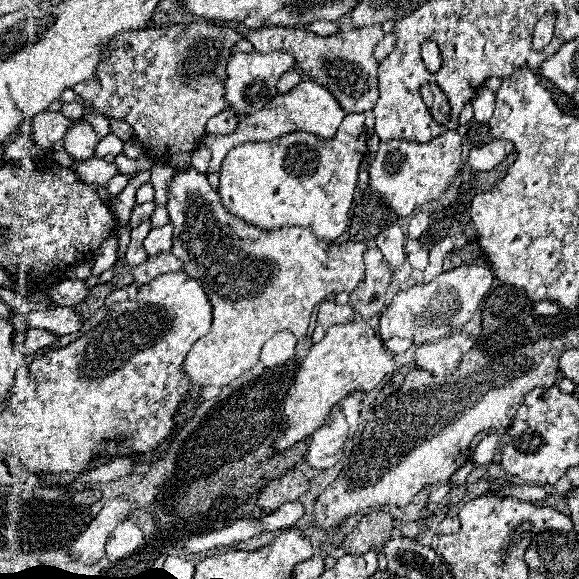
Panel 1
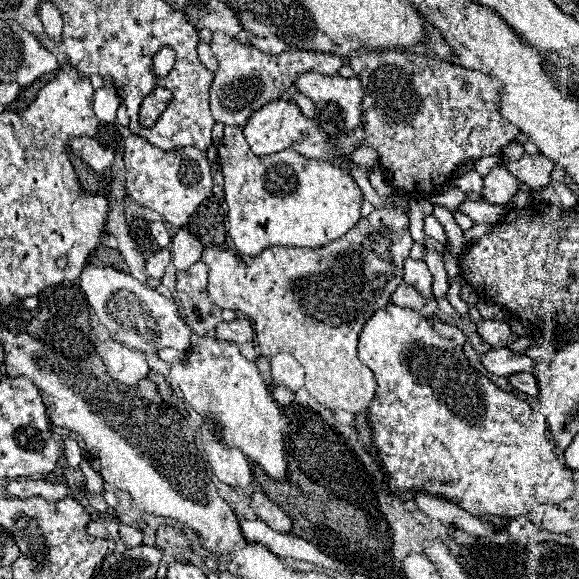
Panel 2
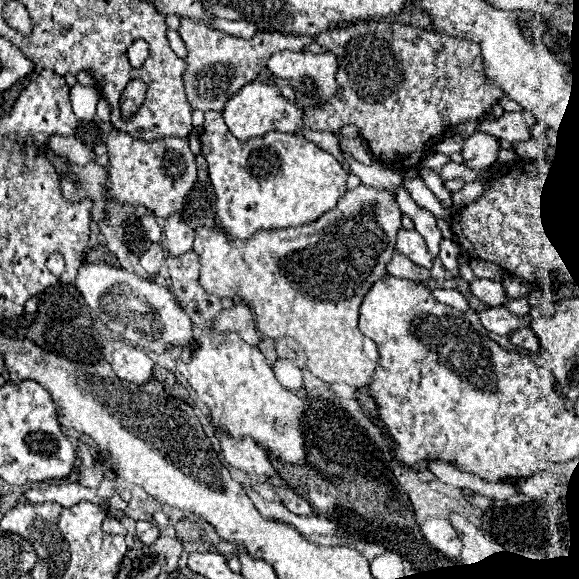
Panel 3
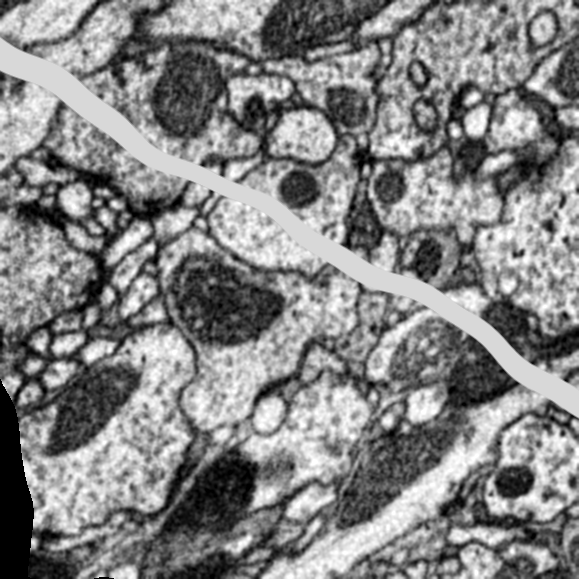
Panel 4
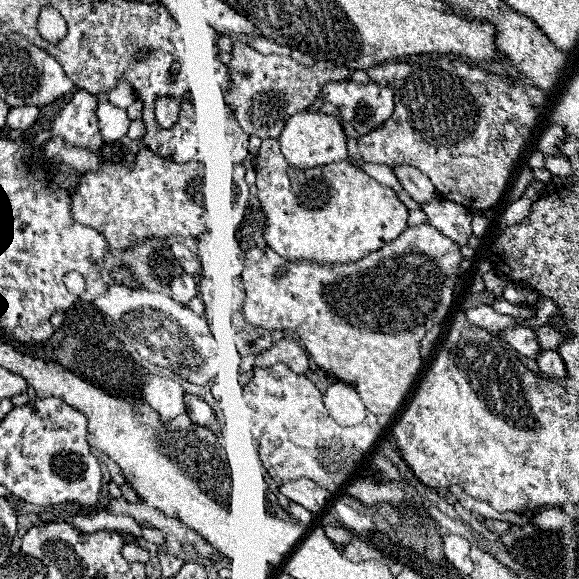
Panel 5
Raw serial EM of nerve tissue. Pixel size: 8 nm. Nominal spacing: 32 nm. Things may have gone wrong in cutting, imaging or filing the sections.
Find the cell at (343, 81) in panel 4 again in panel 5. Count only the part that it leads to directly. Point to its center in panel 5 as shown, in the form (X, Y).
(269, 90)

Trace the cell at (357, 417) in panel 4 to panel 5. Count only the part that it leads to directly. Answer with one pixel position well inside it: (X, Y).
(300, 439)

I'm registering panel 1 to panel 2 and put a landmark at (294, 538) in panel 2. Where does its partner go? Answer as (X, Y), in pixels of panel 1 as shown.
(253, 516)

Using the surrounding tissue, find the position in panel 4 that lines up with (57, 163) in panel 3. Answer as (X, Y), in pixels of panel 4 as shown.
(503, 183)

